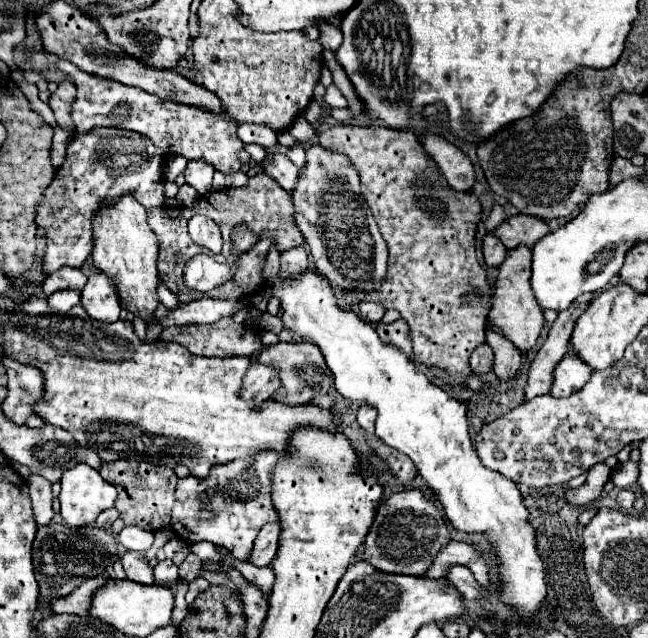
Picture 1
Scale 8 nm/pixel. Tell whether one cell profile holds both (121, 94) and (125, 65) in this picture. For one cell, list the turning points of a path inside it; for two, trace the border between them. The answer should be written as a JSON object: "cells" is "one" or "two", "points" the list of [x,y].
{"cells":"two","points":[[85,71],[95,77],[111,79],[111,81],[123,83],[123,85],[138,87],[161,99]]}

